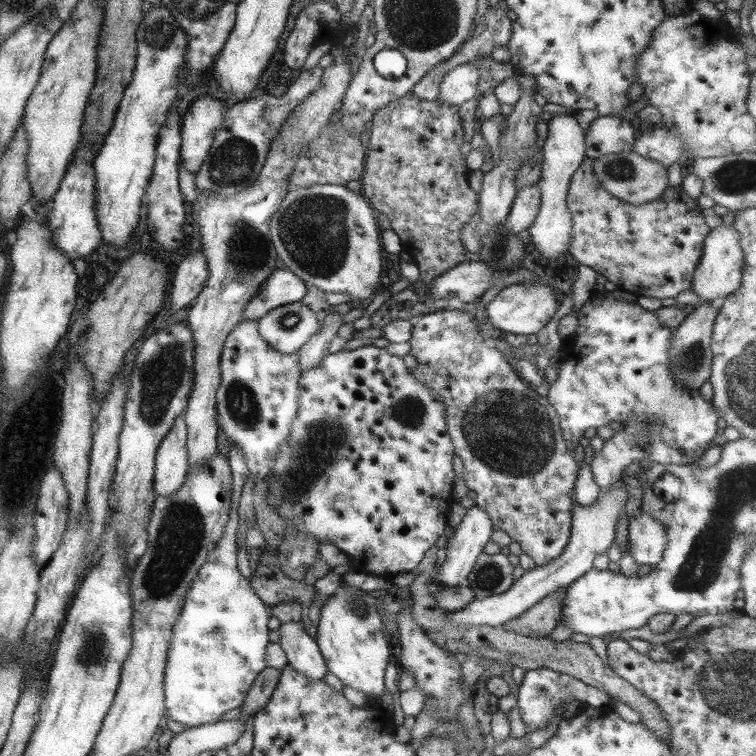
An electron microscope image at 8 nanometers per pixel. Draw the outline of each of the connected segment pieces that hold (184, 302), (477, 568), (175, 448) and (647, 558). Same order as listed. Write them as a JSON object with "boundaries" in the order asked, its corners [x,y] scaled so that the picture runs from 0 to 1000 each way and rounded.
{"boundaries":[[[[269,328],[243,339],[231,354],[222,390],[226,406],[218,413],[226,415],[253,402],[269,381],[274,364],[274,341],[269,336]]],[[[636,731],[631,735],[623,757],[616,762],[618,775],[628,791],[642,791],[649,786],[668,783],[680,769],[679,749],[671,735]]],[[[241,548],[229,558],[205,599],[202,648],[206,656],[226,656],[245,639],[250,624],[246,570]]],[[[848,672],[837,676],[829,693],[829,731],[845,746],[868,747],[878,734],[880,701],[866,685],[858,685]]]]}

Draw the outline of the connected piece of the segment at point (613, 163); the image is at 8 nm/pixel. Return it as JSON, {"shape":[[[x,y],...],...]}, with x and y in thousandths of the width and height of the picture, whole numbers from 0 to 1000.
{"shape":[[[840,200],[799,204],[784,210],[784,230],[788,233],[798,251],[821,266],[836,272],[861,267],[880,251],[882,243],[881,221],[845,206]]]}

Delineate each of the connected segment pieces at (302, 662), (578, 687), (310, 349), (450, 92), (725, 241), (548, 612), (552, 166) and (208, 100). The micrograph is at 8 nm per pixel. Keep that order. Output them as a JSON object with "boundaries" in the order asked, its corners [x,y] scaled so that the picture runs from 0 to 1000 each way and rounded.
{"boundaries":[[[[374,823],[369,835],[369,854],[378,868],[378,880],[403,894],[406,901],[427,901],[434,886],[419,851],[397,823]]],[[[726,884],[693,888],[692,899],[684,911],[683,934],[698,968],[718,962],[734,946],[734,940],[742,938],[742,930],[750,922],[759,923],[769,933],[780,935],[794,935],[795,933],[807,931],[807,922],[795,915],[795,913],[771,905],[766,899],[758,899],[739,889],[726,886]]],[[[437,405],[433,415],[427,418],[427,427],[422,437],[392,463],[392,468],[396,471],[397,489],[406,489],[406,487],[419,484],[422,476],[427,471],[433,471],[433,458],[444,444],[448,431],[454,429],[451,419],[452,417],[448,413],[443,413],[443,407]]],[[[623,82],[602,87],[586,101],[577,132],[583,138],[591,135],[606,140],[615,132],[632,127],[632,108],[631,93]]],[[[952,296],[935,307],[927,325],[925,349],[919,353],[917,369],[914,369],[914,386],[925,392],[922,402],[938,402],[959,396],[978,381],[980,361],[983,357],[983,331],[978,325],[978,307],[968,296]]],[[[737,784],[724,787],[687,815],[671,820],[671,823],[663,823],[660,829],[671,835],[687,836],[689,840],[697,839],[697,836],[710,836],[710,839],[724,843],[737,827],[742,796]]],[[[758,151],[733,152],[724,161],[724,176],[718,193],[717,220],[710,239],[714,253],[714,272],[710,286],[698,299],[698,307],[708,325],[708,331],[724,341],[737,344],[739,339],[750,335],[750,325],[755,317],[755,282],[750,276],[750,249],[755,230],[763,225],[772,206],[772,172],[766,168]]],[[[276,124],[265,126],[249,136],[238,163],[237,213],[245,228],[263,225],[292,168],[298,143],[298,135]]]]}

